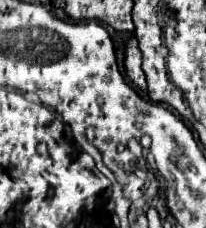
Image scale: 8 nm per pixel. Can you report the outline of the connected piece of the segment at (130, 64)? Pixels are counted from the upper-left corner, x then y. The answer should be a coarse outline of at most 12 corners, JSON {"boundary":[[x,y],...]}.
{"boundary":[[136,39],[126,47],[126,73],[140,89],[146,91],[146,79],[140,69]]}

